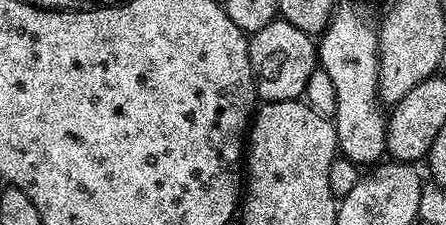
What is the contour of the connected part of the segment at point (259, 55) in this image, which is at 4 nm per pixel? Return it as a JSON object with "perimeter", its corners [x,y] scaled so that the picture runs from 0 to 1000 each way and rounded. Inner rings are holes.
{"perimeter":[[[628,80],[558,160],[558,253],[576,422],[587,449],[608,458],[675,444],[702,316],[709,324],[715,302],[704,164]]]}

